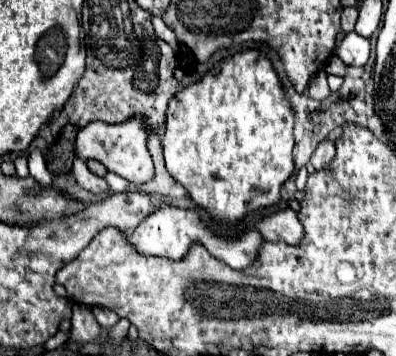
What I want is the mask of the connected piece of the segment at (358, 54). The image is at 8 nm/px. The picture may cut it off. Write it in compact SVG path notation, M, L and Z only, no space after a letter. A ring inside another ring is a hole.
M351 31L341 39L341 45L335 49L335 53L349 67L363 67L371 53L369 39L359 37L355 31Z

